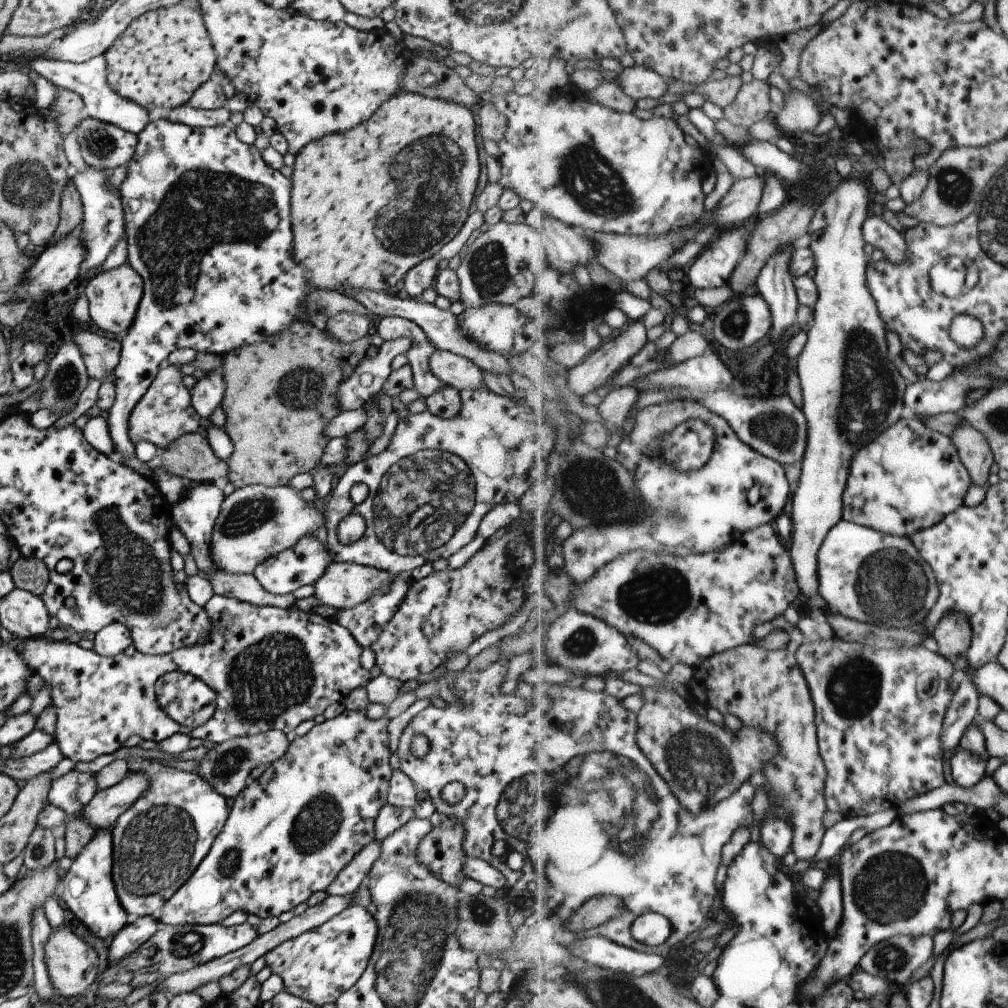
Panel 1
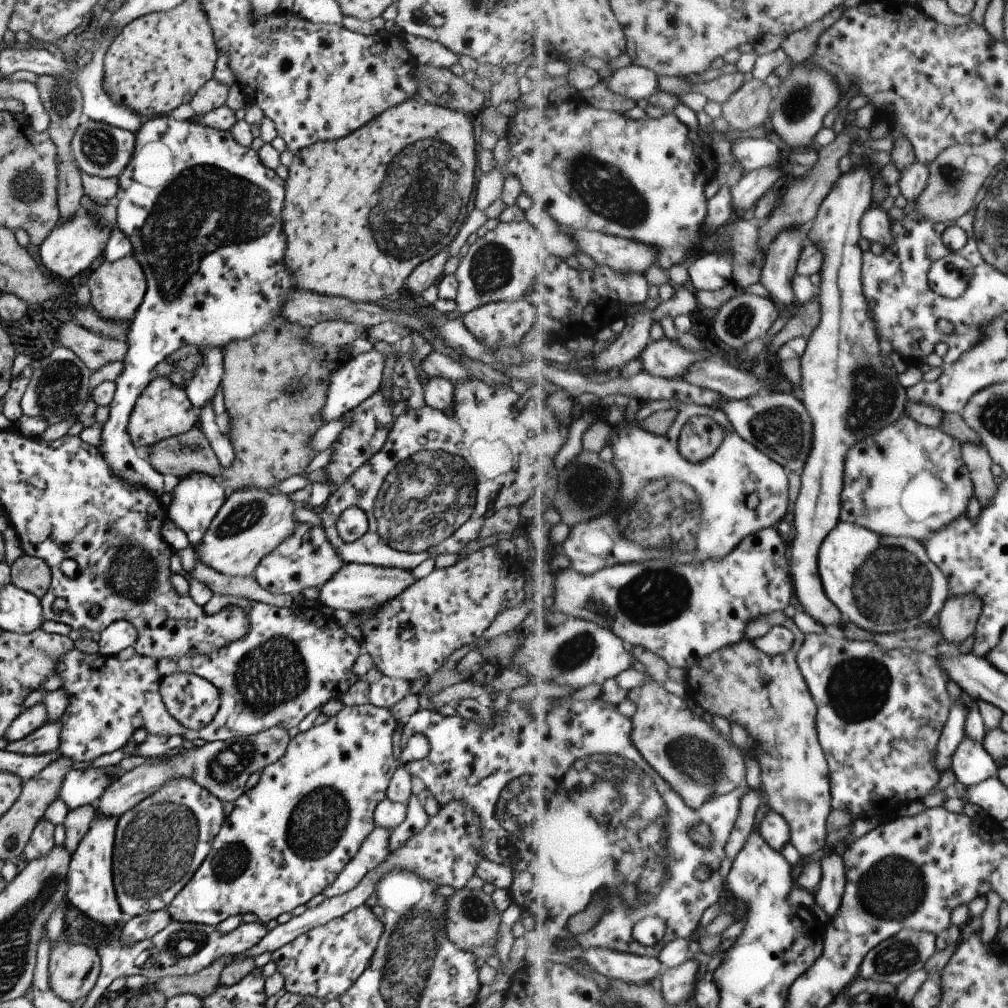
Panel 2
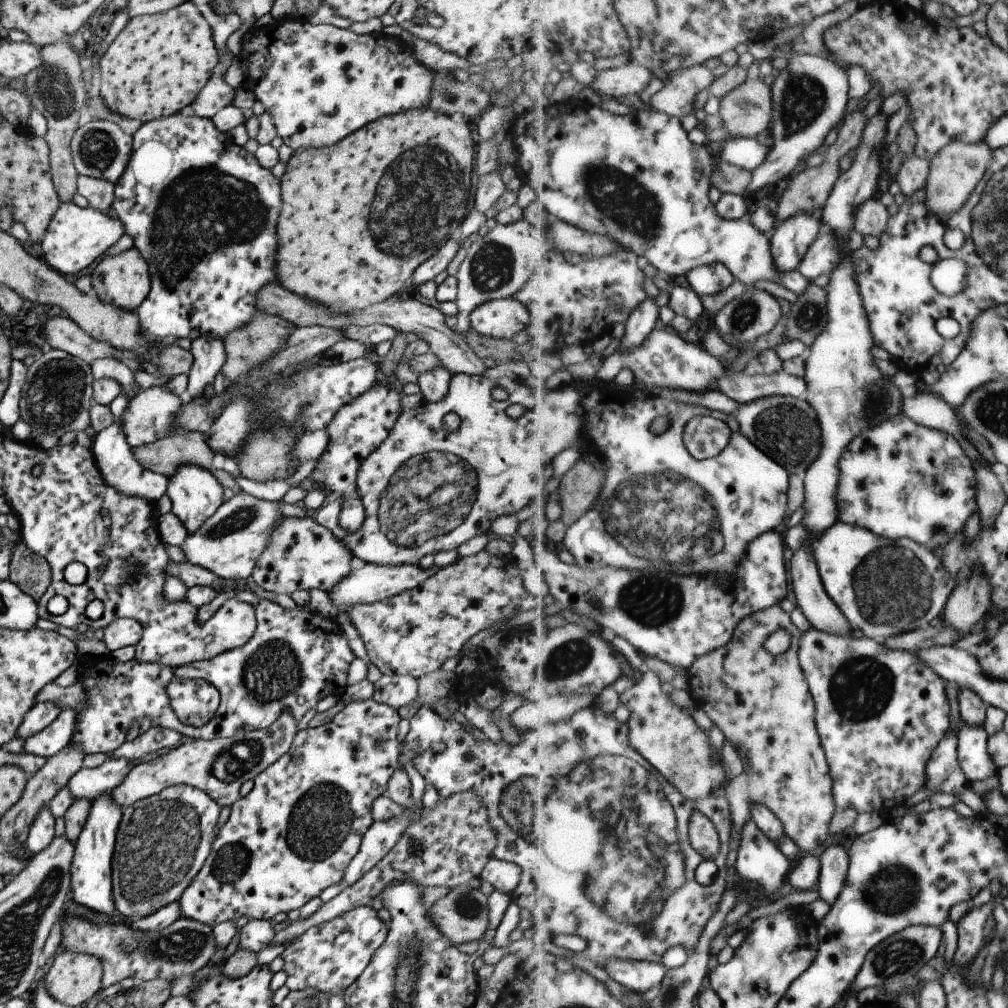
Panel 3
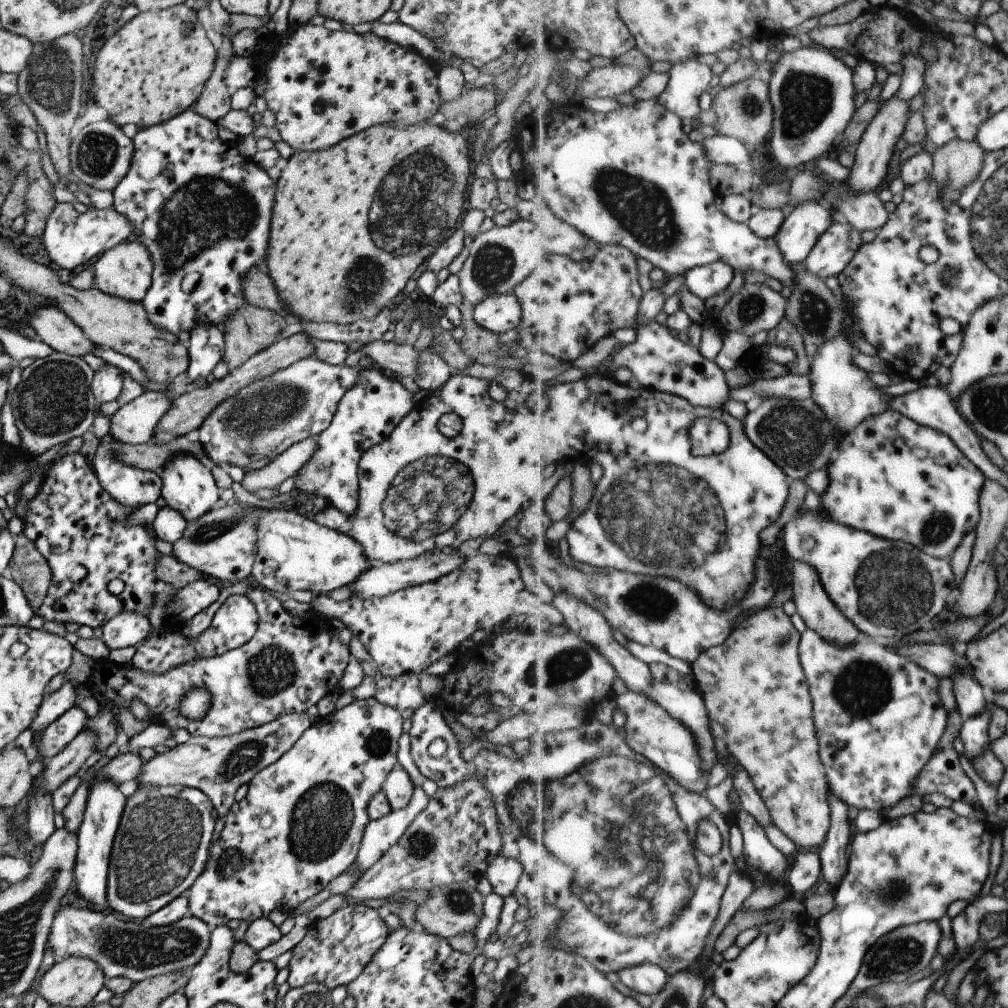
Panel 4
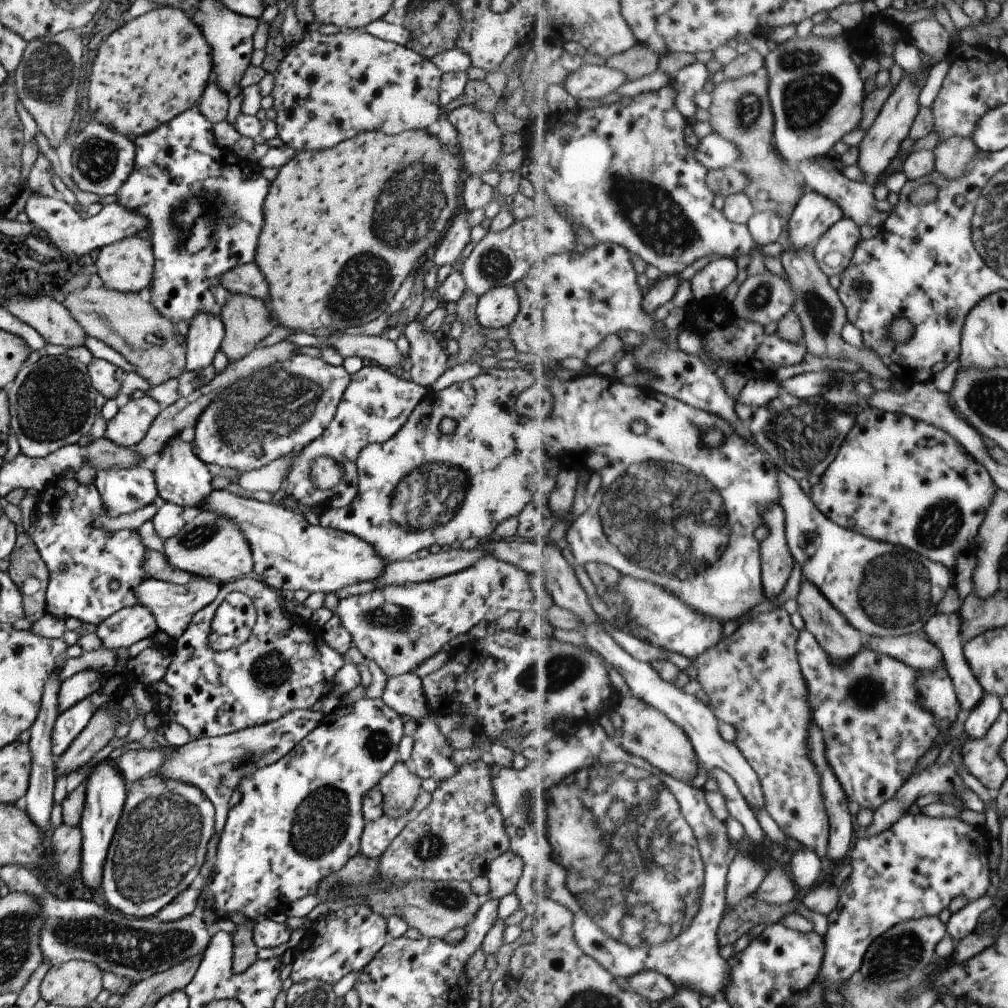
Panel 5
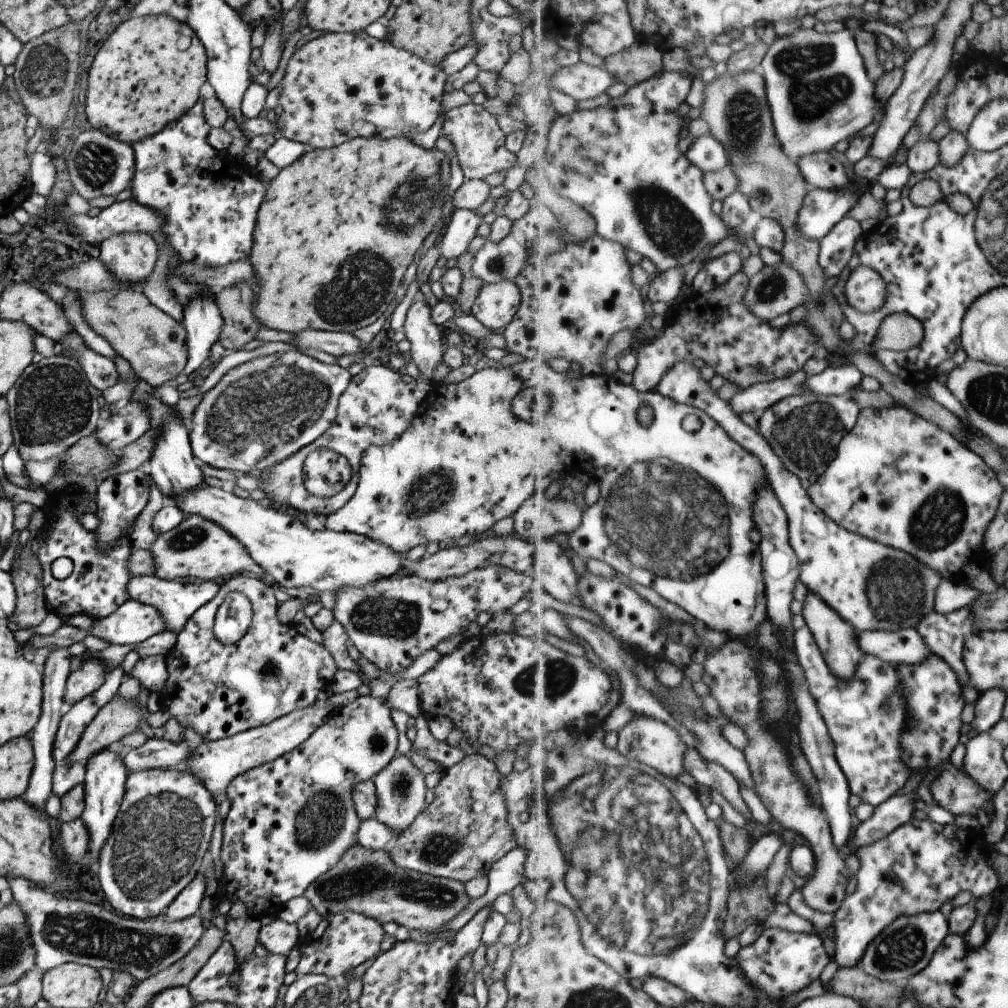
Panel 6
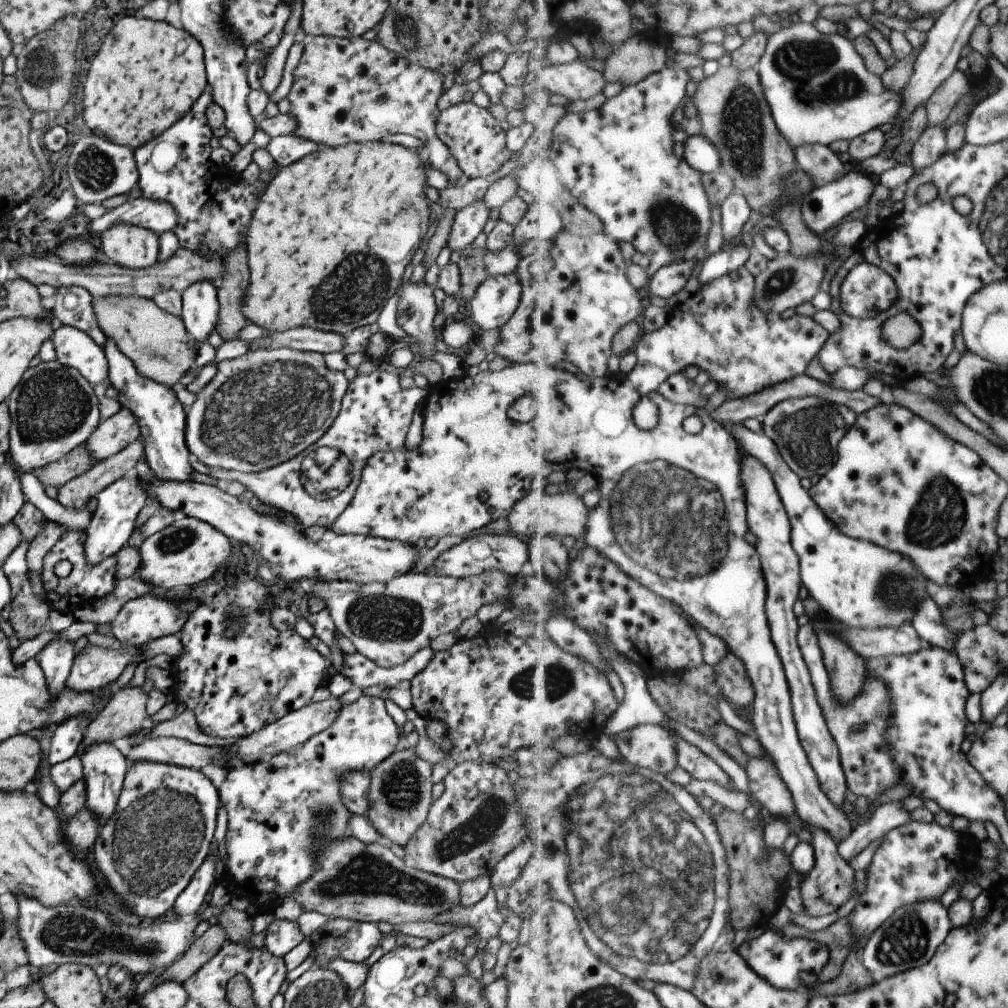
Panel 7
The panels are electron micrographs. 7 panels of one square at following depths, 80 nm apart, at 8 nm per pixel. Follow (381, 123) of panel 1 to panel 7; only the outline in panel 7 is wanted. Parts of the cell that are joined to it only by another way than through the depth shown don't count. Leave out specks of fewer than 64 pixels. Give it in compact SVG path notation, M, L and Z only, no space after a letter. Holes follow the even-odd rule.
M381 141L348 142L338 147L317 149L298 161L280 168L279 172L268 182L268 185L258 196L251 218L246 226L243 243L246 245L248 283L240 302L243 316L249 323L257 325L267 333L283 332L287 329L302 327L307 330L317 329L318 331L329 331L330 333L346 336L358 326L373 324L377 320L385 301L400 284L403 268L410 262L411 256L413 256L421 238L423 238L423 234L429 230L428 216L431 210L427 208L423 184L426 183L422 164L414 154L414 150L410 151L402 146Z

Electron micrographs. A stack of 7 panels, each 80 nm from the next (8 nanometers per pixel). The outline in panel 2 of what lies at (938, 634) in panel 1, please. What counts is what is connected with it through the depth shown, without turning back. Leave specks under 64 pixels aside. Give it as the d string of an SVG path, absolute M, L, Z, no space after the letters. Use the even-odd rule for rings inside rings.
M975 593L965 597L950 597L939 614L939 630L947 642L965 642L969 636L976 634L976 626L982 617L984 600Z

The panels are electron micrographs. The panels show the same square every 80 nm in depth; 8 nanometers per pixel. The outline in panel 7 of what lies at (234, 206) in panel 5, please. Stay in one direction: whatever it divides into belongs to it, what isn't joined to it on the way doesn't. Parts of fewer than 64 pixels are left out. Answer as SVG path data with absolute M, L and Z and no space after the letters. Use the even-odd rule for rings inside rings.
M202 92L190 110L165 132L132 152L141 197L171 203L178 216L172 230L178 238L178 246L206 258L211 258L213 254L222 257L237 243L243 242L255 202L261 194L254 190L253 185L239 184L239 177L233 182L231 178L236 174L228 166L216 166L209 161L209 139L212 134L204 112L211 103L212 93ZM225 180L227 186L221 186ZM199 242L203 242L201 247L197 247Z

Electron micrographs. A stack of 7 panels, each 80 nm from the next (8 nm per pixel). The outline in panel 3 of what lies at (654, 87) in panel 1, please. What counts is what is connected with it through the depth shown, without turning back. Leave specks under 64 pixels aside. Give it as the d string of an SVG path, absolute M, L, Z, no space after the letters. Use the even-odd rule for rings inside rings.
M630 59L619 67L598 71L589 87L599 94L617 99L627 94L641 94L653 77L651 69Z

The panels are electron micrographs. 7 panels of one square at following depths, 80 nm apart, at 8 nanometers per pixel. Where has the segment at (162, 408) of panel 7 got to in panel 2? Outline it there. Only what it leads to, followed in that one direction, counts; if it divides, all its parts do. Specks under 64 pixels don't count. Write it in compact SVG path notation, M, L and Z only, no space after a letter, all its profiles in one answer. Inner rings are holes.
M189 473L186 477L178 480L171 480L168 486L171 501L166 509L169 519L179 527L190 542L190 546L194 546L202 539L203 533L206 531L207 525L219 510L221 504L225 500L225 492L223 487L219 486L213 477L206 474Z

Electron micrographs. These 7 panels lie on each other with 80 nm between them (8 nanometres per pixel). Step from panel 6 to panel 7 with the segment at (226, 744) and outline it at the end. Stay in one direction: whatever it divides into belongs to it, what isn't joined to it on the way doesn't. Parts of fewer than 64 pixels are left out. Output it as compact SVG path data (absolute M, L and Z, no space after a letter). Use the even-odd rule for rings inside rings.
M335 697L309 703L300 709L288 712L279 720L265 725L261 730L241 737L237 743L229 745L229 749L234 754L234 762L230 763L225 769L229 770L233 766L241 764L253 764L259 760L265 760L274 757L279 753L287 753L297 746L301 746L308 738L314 734L325 730L336 719L337 712L343 708L341 701Z

